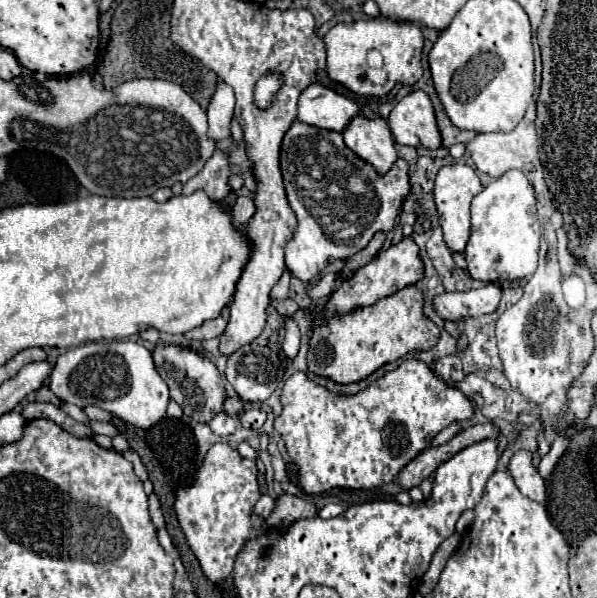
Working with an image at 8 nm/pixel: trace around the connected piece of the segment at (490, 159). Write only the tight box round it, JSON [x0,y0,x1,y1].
[467,35,553,217]

